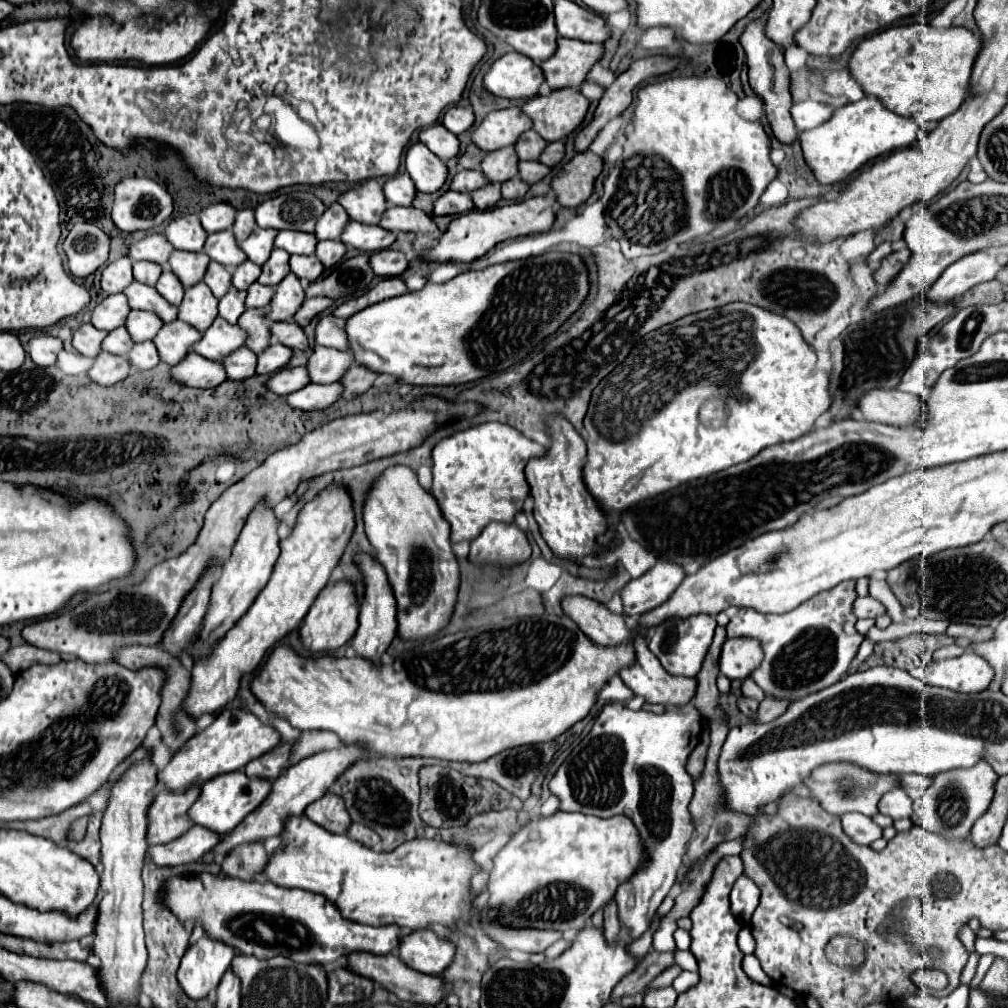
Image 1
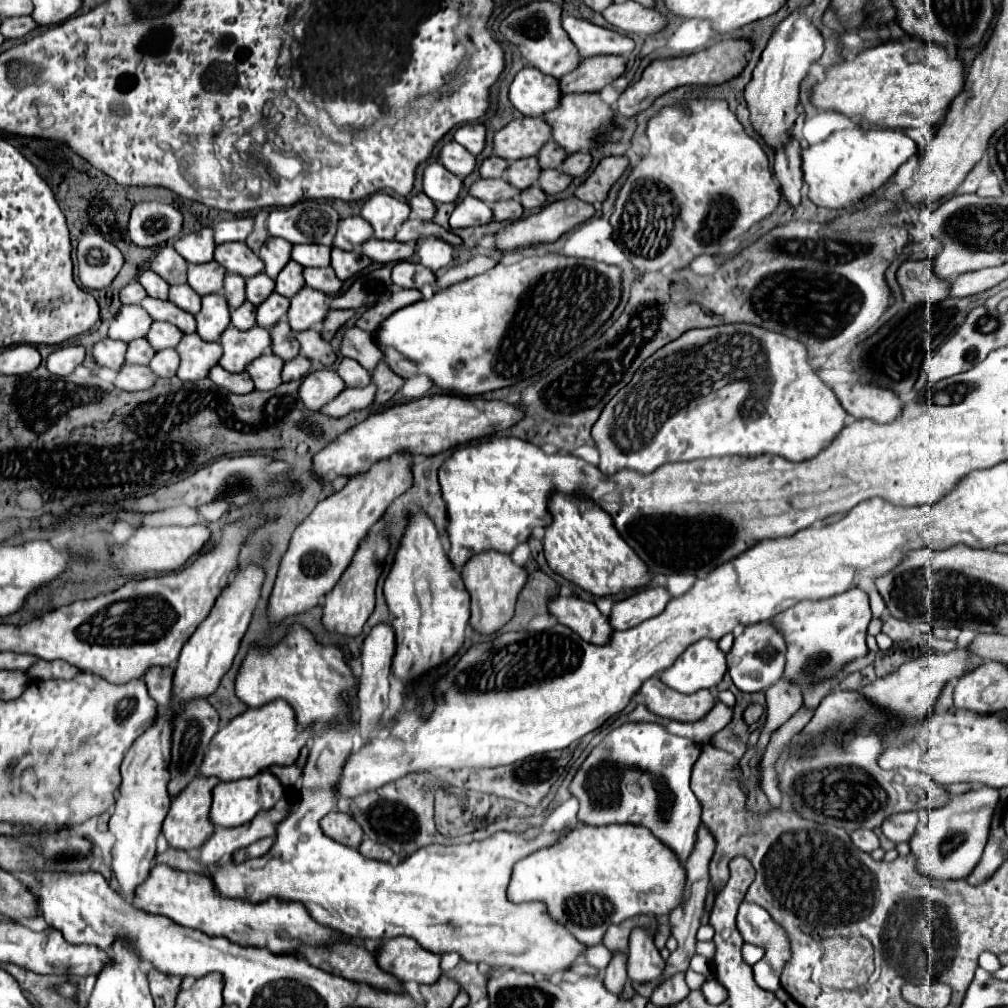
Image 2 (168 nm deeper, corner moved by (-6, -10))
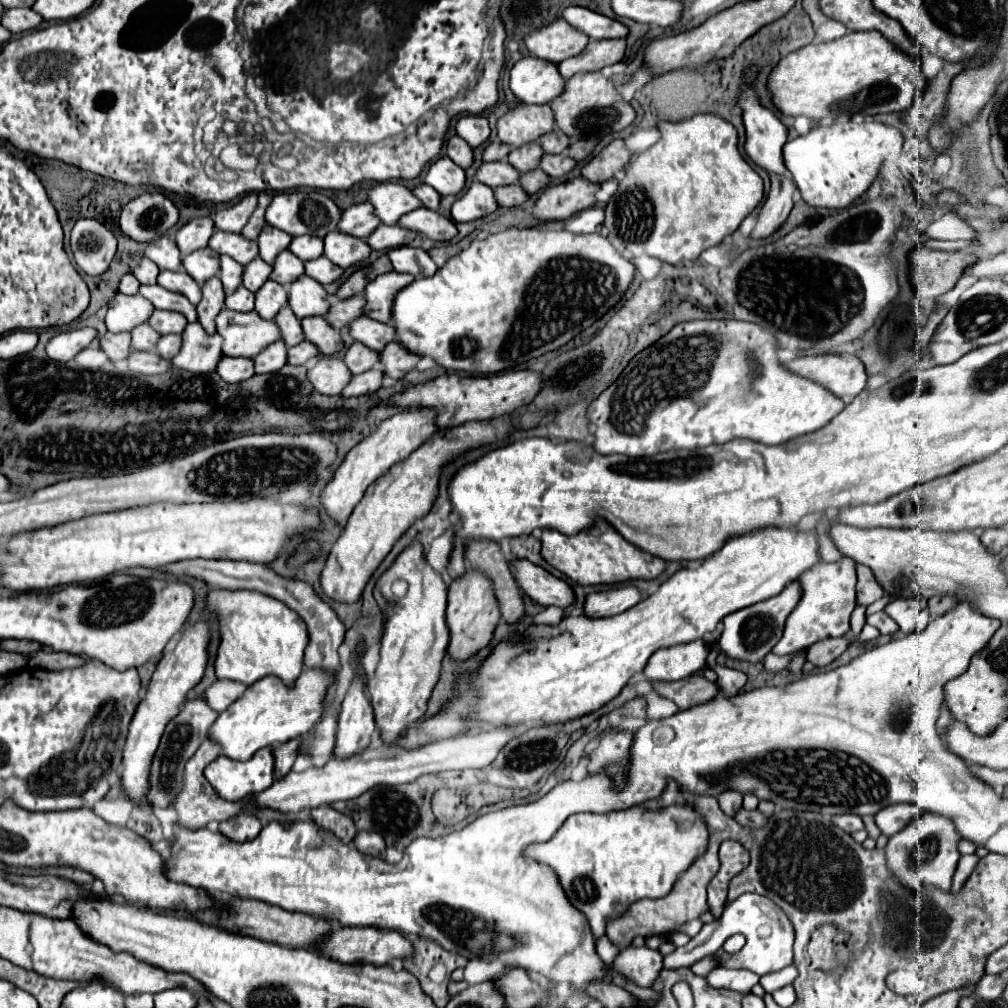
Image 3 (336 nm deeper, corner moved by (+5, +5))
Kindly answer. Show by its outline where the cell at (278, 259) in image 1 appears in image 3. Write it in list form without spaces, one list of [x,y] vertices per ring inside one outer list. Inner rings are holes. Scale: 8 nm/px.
[[[284,250],[274,262],[274,270],[270,278],[282,286],[288,286],[294,280],[298,280],[302,274],[304,274],[304,262],[296,258],[290,250]]]

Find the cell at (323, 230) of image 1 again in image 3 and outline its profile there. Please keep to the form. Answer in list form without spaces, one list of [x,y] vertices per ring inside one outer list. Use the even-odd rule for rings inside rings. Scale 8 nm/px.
[[[362,202],[344,210],[338,226],[340,226],[340,232],[366,240],[380,226],[380,218],[374,214],[374,208],[370,202]]]

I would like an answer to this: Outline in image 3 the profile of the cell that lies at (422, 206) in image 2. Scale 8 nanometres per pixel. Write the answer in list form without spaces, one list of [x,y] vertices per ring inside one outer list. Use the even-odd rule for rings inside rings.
[[[420,184],[420,186],[414,190],[414,194],[424,202],[426,208],[438,210],[438,206],[440,206],[440,194],[438,194],[434,188],[430,188],[428,184]]]

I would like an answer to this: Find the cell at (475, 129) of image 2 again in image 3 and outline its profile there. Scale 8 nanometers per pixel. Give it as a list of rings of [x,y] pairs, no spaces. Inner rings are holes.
[[[462,116],[456,122],[456,132],[462,136],[472,148],[478,148],[490,136],[490,126],[484,116]]]

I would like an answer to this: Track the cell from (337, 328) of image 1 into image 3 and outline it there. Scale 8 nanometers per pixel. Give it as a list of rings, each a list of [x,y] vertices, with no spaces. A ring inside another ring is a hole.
[[[360,316],[350,324],[350,336],[372,350],[380,350],[384,348],[384,344],[396,338],[396,328],[392,324],[382,324],[378,320]]]

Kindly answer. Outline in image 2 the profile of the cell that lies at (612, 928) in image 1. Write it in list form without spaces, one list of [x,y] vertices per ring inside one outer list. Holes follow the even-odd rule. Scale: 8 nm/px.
[[[613,951],[613,957],[605,969],[603,983],[607,985],[609,991],[617,995],[623,989],[625,981],[627,981],[627,955],[623,951]]]

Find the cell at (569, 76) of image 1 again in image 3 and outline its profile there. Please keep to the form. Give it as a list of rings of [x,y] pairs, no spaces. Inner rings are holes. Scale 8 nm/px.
[[[590,40],[586,50],[578,56],[566,58],[558,64],[564,80],[570,80],[578,72],[596,72],[604,66],[616,64],[624,58],[626,40]]]

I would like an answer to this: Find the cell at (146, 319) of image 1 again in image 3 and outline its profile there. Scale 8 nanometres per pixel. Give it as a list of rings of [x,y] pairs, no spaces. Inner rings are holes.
[[[154,310],[148,324],[160,332],[160,334],[182,334],[188,320],[180,316],[180,312],[166,312],[166,310]]]

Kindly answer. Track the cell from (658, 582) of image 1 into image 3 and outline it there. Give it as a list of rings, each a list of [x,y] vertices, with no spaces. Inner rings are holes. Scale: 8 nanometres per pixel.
[[[622,586],[622,588],[612,588],[604,592],[592,592],[586,596],[584,602],[584,616],[588,618],[606,618],[620,614],[634,604],[642,600],[642,594],[634,586]]]

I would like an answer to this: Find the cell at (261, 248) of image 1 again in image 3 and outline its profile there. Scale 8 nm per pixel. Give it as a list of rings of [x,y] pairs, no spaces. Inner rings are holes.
[[[266,224],[264,230],[260,232],[260,238],[258,238],[260,258],[264,258],[268,264],[274,264],[276,256],[288,248],[290,240],[292,240],[290,234],[282,232],[278,228],[272,228],[270,224]]]

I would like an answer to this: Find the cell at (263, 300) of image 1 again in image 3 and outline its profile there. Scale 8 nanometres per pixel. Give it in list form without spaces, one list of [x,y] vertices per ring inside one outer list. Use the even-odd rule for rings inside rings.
[[[268,280],[258,292],[256,292],[256,312],[264,320],[274,320],[276,312],[288,302],[288,292],[282,284],[276,284],[274,280]]]

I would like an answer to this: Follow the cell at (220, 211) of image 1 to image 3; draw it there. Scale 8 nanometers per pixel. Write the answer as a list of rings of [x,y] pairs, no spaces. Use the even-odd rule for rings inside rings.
[[[248,194],[238,204],[232,204],[228,208],[216,212],[216,216],[214,216],[216,228],[224,230],[224,232],[242,232],[244,224],[250,220],[252,212],[256,210],[256,204],[258,204],[258,196]]]

